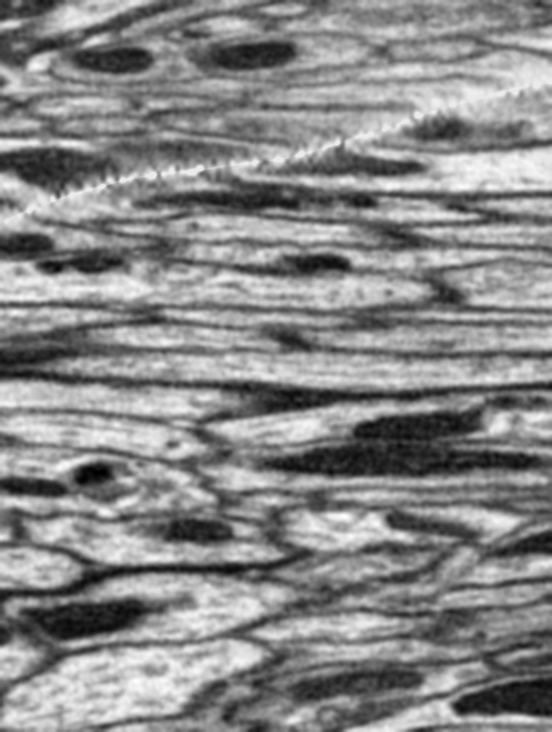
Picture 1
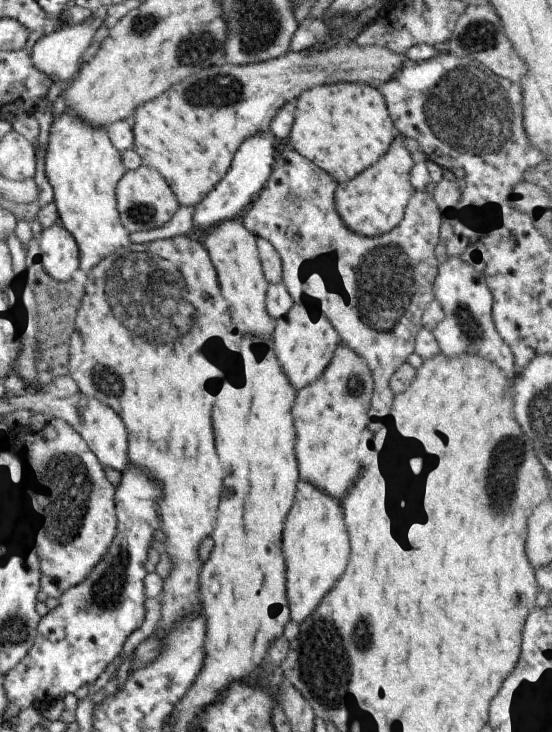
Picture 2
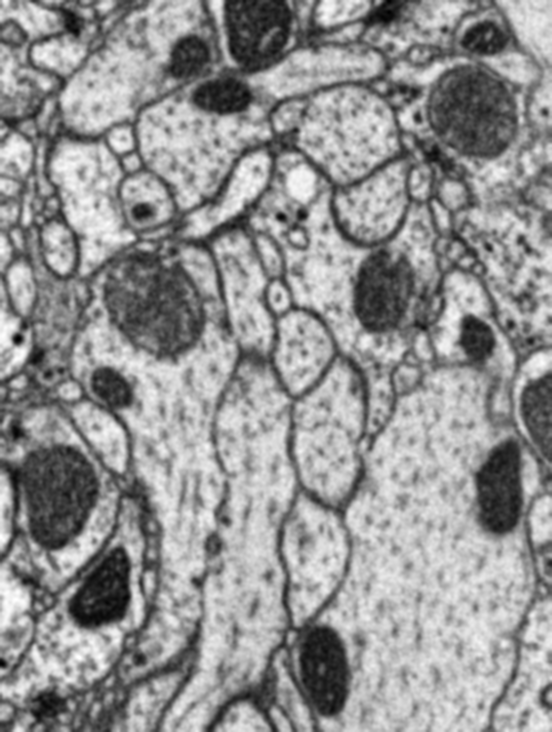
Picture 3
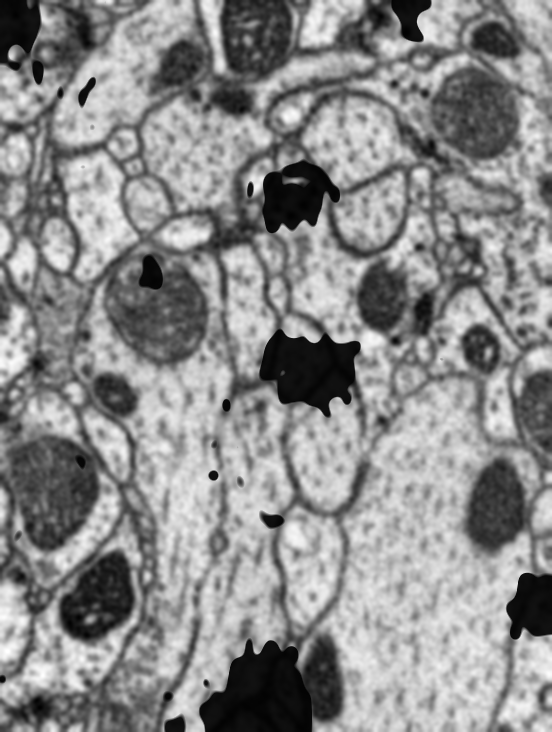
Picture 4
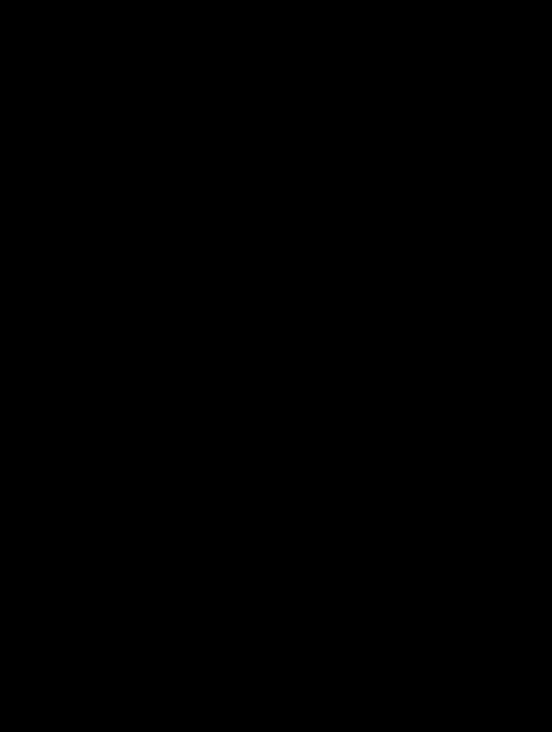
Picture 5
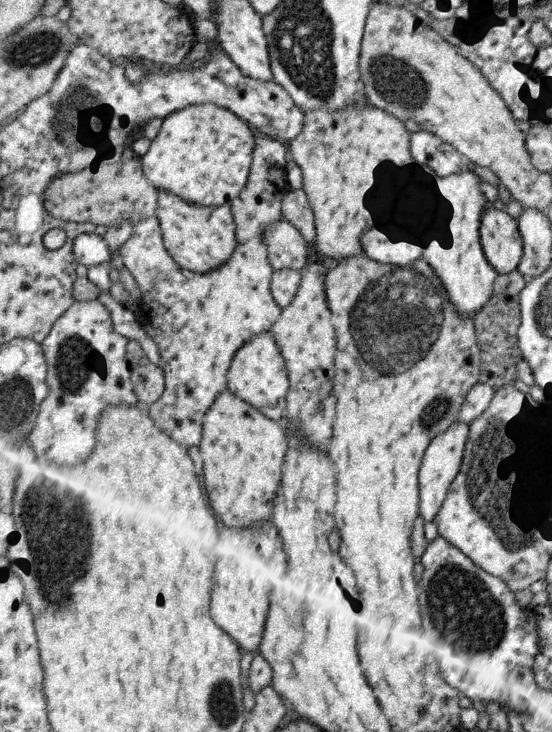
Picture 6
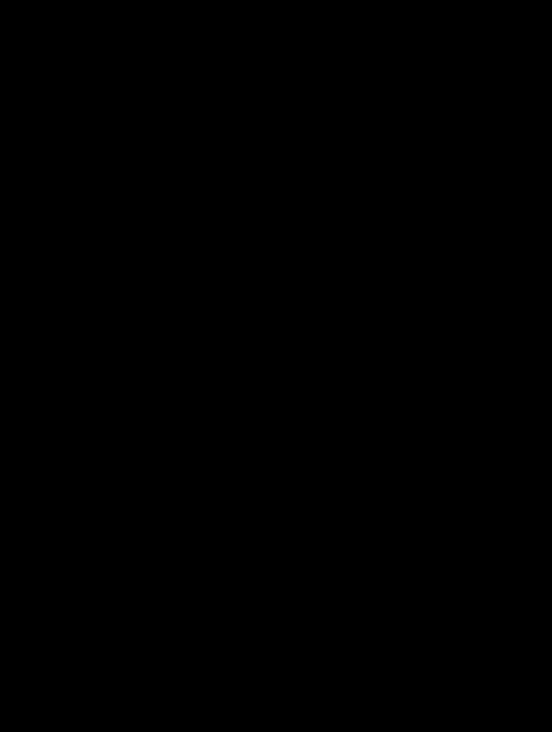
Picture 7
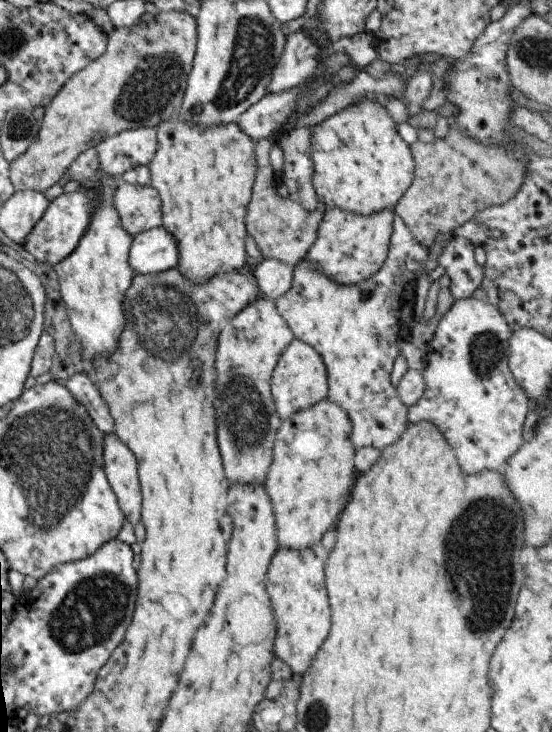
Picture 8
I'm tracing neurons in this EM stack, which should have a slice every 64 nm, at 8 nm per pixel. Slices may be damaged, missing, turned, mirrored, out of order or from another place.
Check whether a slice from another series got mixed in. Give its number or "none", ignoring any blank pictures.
1

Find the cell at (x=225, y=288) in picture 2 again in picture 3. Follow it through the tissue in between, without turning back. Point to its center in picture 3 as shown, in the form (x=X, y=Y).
(x=244, y=283)

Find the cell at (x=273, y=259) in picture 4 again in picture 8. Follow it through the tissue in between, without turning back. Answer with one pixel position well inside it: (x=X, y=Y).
(x=284, y=231)

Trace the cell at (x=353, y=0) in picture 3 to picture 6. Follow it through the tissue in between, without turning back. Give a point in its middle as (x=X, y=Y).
(x=240, y=34)

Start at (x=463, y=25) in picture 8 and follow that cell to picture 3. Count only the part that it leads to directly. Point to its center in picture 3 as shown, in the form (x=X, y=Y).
(x=427, y=16)

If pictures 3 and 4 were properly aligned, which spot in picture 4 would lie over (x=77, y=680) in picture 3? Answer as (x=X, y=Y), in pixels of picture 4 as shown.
(x=77, y=680)

